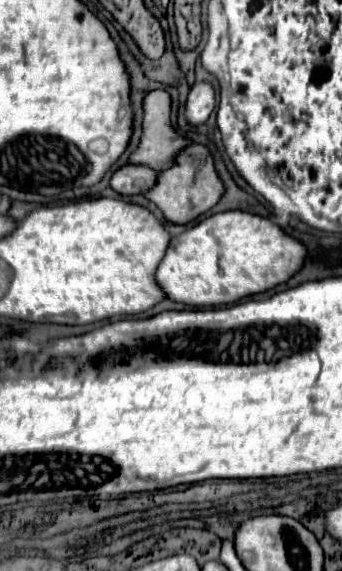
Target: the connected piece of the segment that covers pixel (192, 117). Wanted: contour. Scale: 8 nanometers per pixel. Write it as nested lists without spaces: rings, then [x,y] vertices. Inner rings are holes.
[[[195,83],[189,91],[187,105],[185,105],[185,119],[189,125],[197,127],[207,121],[209,113],[215,107],[215,93],[209,83]]]

